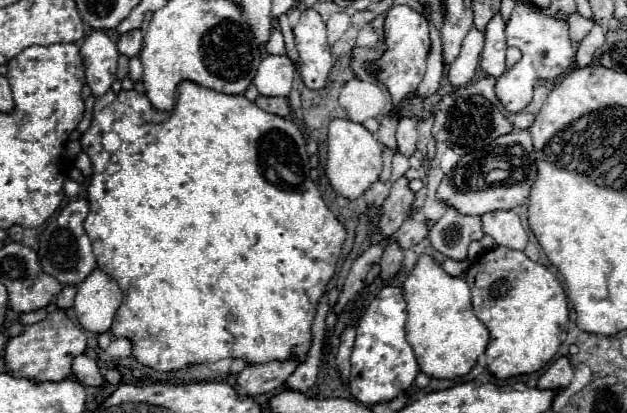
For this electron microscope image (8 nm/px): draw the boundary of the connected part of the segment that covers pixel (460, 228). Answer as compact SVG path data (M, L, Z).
M449 208L441 220L429 230L431 246L445 258L463 262L467 258L467 246L471 240L483 236L479 216L463 216Z

